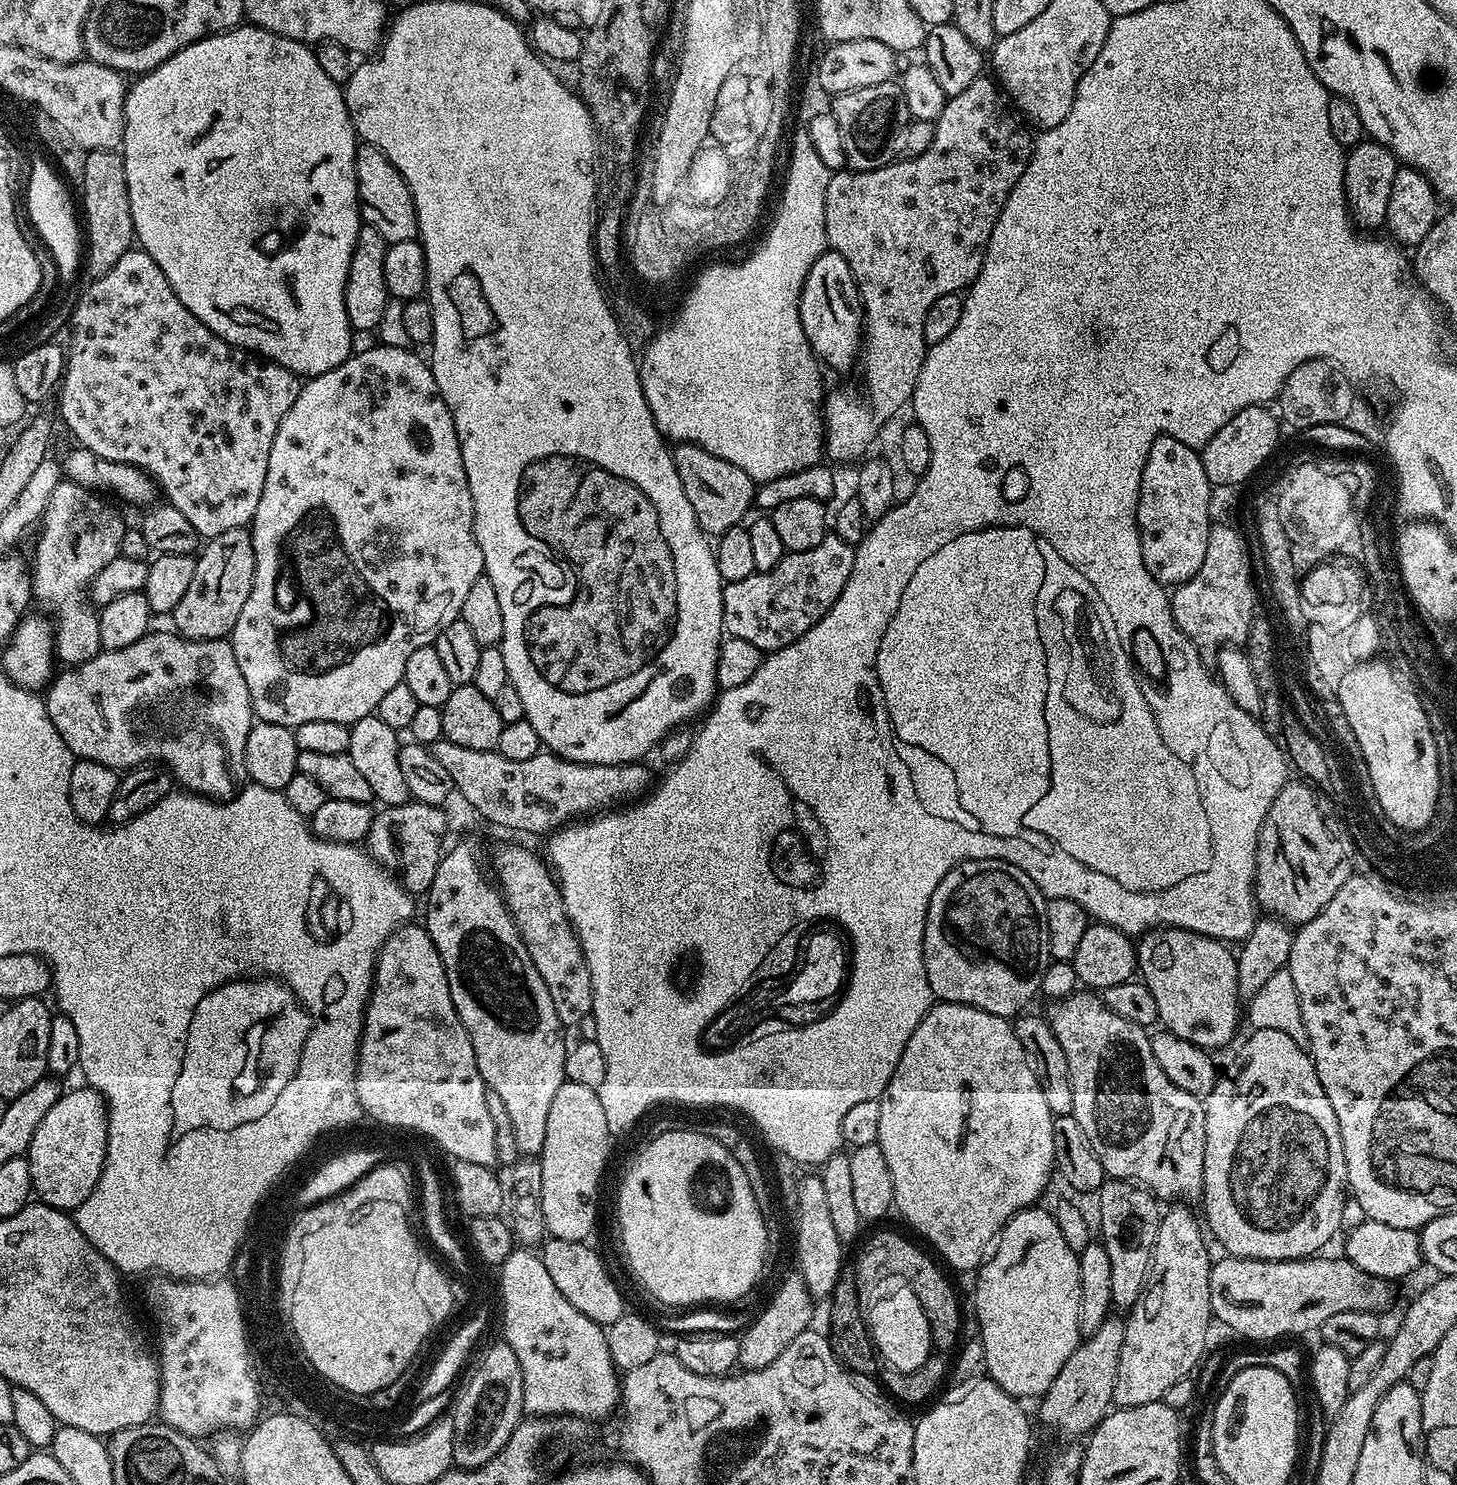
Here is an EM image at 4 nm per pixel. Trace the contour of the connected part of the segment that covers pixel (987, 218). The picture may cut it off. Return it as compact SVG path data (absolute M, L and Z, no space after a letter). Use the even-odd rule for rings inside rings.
M981 78L970 82L962 94L947 97L942 114L935 120L936 137L930 142L930 146L918 158L909 160L893 160L892 163L875 168L869 172L854 172L851 170L836 170L832 172L830 182L826 186L826 202L824 203L824 225L826 226L827 247L846 258L846 266L850 266L850 274L854 274L854 282L860 291L860 304L864 308L864 338L862 351L858 361L859 371L864 371L864 392L868 395L868 404L860 404L860 400L852 392L844 388L836 388L827 393L822 405L822 419L824 422L823 451L828 452L827 459L832 460L856 460L859 461L865 455L864 451L872 444L876 431L880 428L883 420L888 420L900 407L907 405L912 399L912 391L918 382L918 374L922 370L926 345L924 343L924 327L926 326L926 310L942 298L942 294L951 292L959 293L967 289L968 285L975 280L977 274L984 267L984 255L990 242L990 234L998 222L998 214L1002 206L1008 201L1010 190L1022 178L1026 166L1032 157L1032 146L1034 143L1033 133L1028 133L1023 128L1021 117L1010 107L1005 93L998 87L997 81L990 78Z

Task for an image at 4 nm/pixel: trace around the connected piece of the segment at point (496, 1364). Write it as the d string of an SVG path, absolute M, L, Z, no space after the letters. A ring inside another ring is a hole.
M503 1342L492 1344L484 1352L484 1357L476 1364L476 1369L468 1376L464 1389L456 1396L456 1405L450 1409L450 1415L454 1422L454 1458L453 1465L457 1468L470 1469L482 1466L506 1446L510 1434L520 1425L524 1411L524 1379L522 1378L522 1366L518 1366L518 1358L514 1350Z

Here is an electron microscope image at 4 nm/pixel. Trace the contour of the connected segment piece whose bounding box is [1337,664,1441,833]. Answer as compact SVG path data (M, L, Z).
M1372 664L1372 668L1356 668L1356 672L1344 680L1344 685L1337 687L1337 696L1365 756L1366 776L1373 783L1374 794L1378 794L1386 818L1405 832L1414 833L1427 828L1436 820L1440 807L1439 756L1434 734L1424 726L1419 707L1414 706L1413 699L1399 689L1397 683L1390 682L1387 670L1376 668L1376 664Z

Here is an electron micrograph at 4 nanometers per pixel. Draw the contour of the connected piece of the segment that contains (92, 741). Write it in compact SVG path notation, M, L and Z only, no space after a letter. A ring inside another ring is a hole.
M149 631L147 636L138 638L130 646L122 650L105 652L101 650L90 662L77 664L64 670L47 685L46 703L48 713L66 746L72 751L73 757L81 760L93 760L102 766L110 766L117 770L131 770L147 765L149 762L159 762L172 773L172 779L181 789L198 796L207 796L217 802L223 802L236 795L238 789L245 783L248 771L244 765L246 758L246 738L254 723L254 713L250 702L250 690L246 690L246 678L242 678L242 670L238 670L238 658L234 658L234 650L227 639L218 640L188 640L175 631Z

